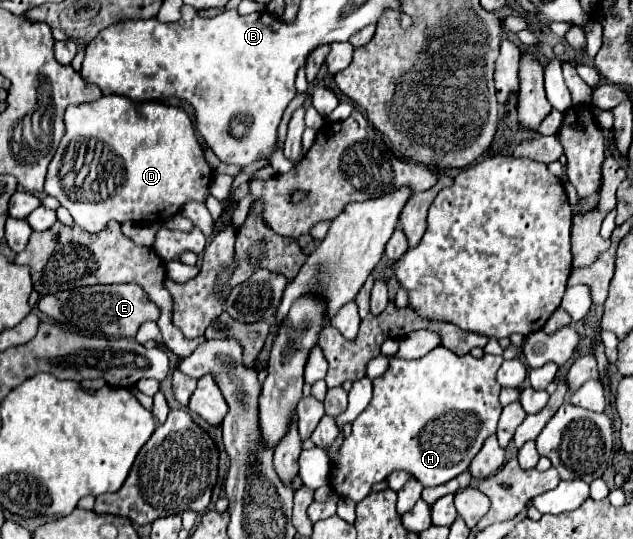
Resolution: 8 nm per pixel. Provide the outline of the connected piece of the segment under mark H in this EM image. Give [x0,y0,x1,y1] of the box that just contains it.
[330,346,502,502]

